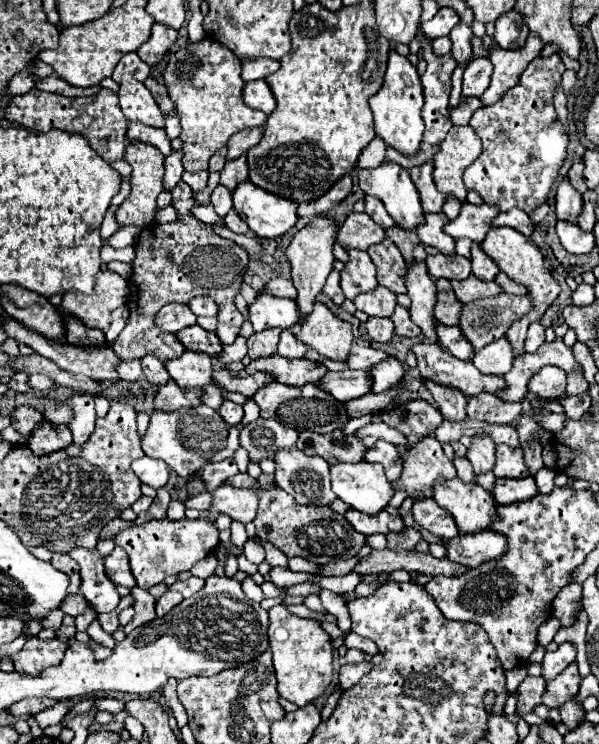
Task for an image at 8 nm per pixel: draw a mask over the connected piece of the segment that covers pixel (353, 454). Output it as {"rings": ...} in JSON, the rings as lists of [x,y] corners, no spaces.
{"rings":[[[336,428],[330,434],[300,432],[296,446],[308,456],[322,456],[330,466],[338,462],[362,462],[368,450],[356,434],[344,434],[344,428]]]}

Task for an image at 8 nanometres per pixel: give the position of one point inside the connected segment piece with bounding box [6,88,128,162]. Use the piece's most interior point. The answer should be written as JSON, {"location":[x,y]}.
{"location":[99,119]}

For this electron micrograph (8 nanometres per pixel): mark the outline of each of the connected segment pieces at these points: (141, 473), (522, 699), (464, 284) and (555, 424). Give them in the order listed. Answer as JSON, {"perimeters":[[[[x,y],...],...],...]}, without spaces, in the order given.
{"perimeters":[[[[140,458],[140,460],[134,460],[132,462],[132,470],[136,472],[136,476],[152,486],[152,488],[164,488],[166,482],[168,482],[168,476],[170,476],[170,468],[162,462],[162,460],[156,460],[156,458]]],[[[528,676],[520,688],[518,688],[518,706],[516,712],[518,714],[526,714],[532,712],[534,706],[538,706],[542,702],[542,694],[544,694],[544,686],[546,682],[542,678],[532,678]]],[[[470,274],[470,276],[468,276],[466,280],[462,280],[462,282],[452,282],[452,288],[454,288],[456,298],[458,298],[462,304],[472,302],[472,300],[478,300],[478,298],[496,296],[496,294],[502,292],[496,282],[482,282],[482,280],[478,280],[474,274]]],[[[532,409],[530,415],[547,431],[559,432],[564,427],[567,418],[566,414],[549,413],[548,415],[539,414],[538,411]]]]}

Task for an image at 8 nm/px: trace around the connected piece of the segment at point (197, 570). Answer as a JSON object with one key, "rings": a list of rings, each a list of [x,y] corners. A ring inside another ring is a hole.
{"rings":[[[210,554],[210,556],[206,556],[204,560],[196,562],[190,572],[192,572],[192,576],[208,578],[208,576],[214,576],[214,574],[216,574],[216,568],[218,568],[218,560],[216,560],[214,554]]]}

